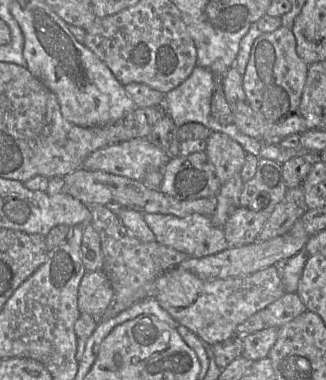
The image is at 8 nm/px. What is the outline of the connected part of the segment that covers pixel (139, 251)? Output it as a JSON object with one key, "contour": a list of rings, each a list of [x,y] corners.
{"contour":[[[89,206],[92,226],[98,232],[103,256],[103,271],[112,285],[113,298],[102,315],[101,322],[116,317],[122,311],[145,298],[155,298],[155,281],[166,271],[178,266],[190,256],[157,241],[143,242],[121,222],[117,210],[106,206]]]}

